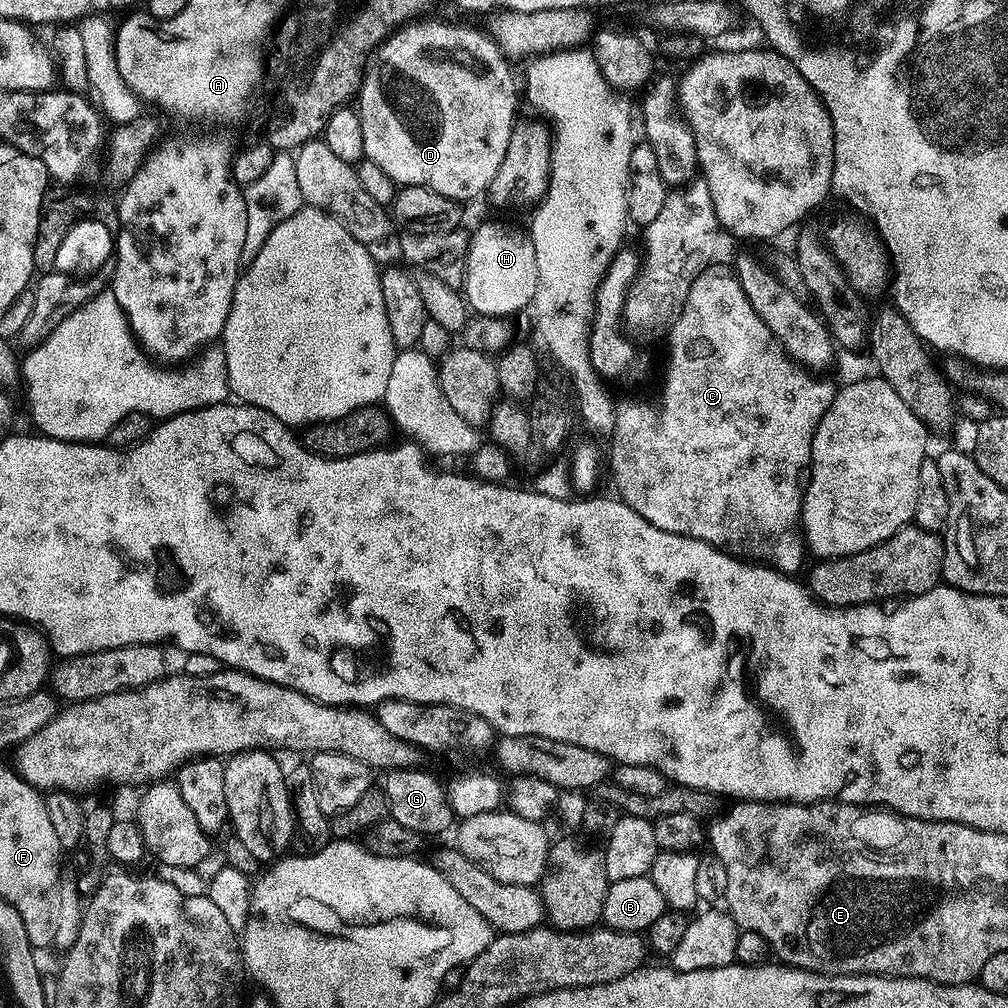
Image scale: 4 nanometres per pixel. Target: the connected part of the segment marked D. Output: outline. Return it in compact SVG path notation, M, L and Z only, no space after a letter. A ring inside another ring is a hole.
M424 18L419 22L408 22L399 30L391 33L388 39L376 47L376 51L368 58L368 66L364 69L364 81L360 84L358 93L358 111L362 122L362 146L367 160L382 166L386 174L397 186L409 184L422 186L442 194L457 202L472 200L475 196L483 197L494 174L498 174L498 166L502 166L502 158L506 158L506 146L510 146L510 134L517 123L516 117L516 80L508 69L509 61L503 52L496 47L487 31L476 28L463 28L460 24L443 24L440 20Z

